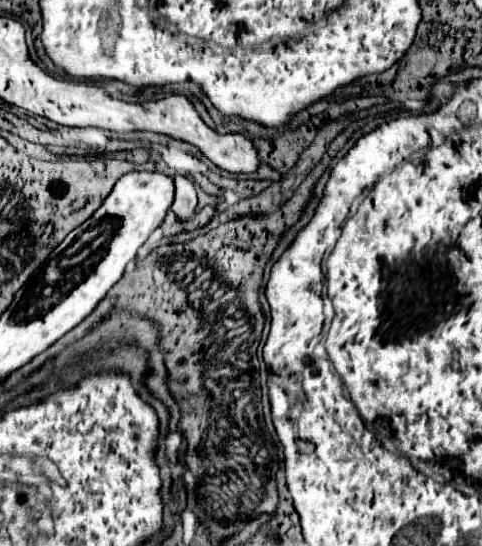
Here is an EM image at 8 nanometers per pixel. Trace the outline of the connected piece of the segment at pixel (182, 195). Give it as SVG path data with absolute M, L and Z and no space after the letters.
M175 176L175 202L171 210L177 214L179 220L189 220L195 214L195 206L197 206L195 184L185 176Z

